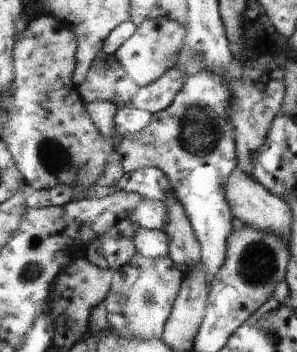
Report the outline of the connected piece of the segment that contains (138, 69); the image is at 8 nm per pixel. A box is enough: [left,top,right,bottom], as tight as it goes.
[115,19,185,85]

